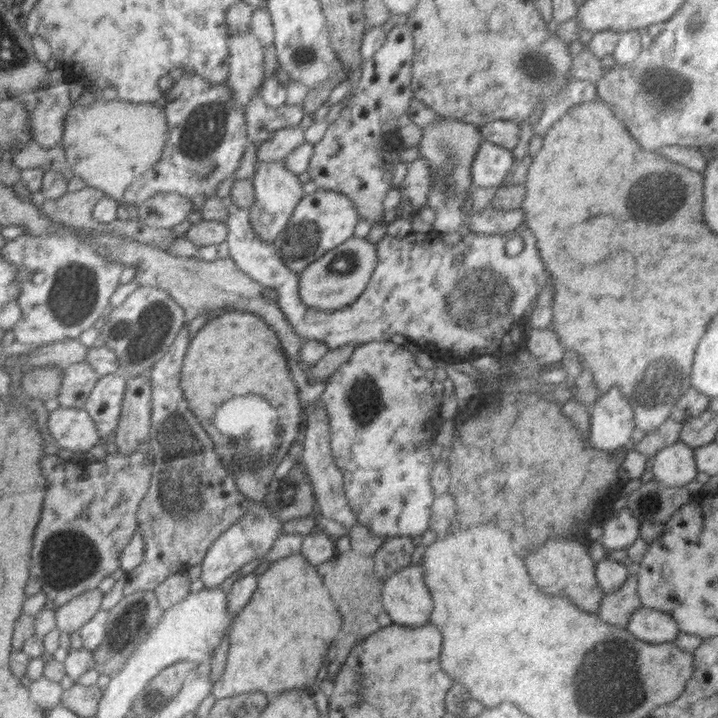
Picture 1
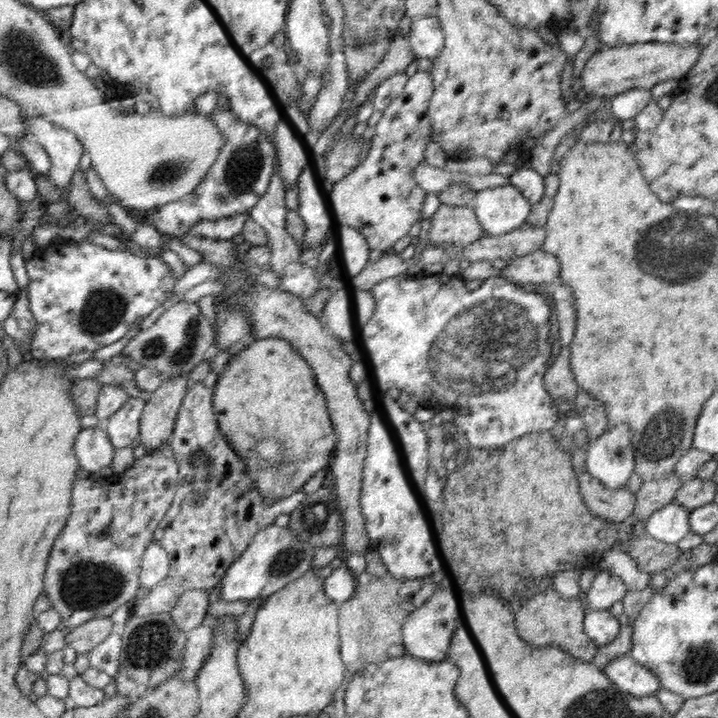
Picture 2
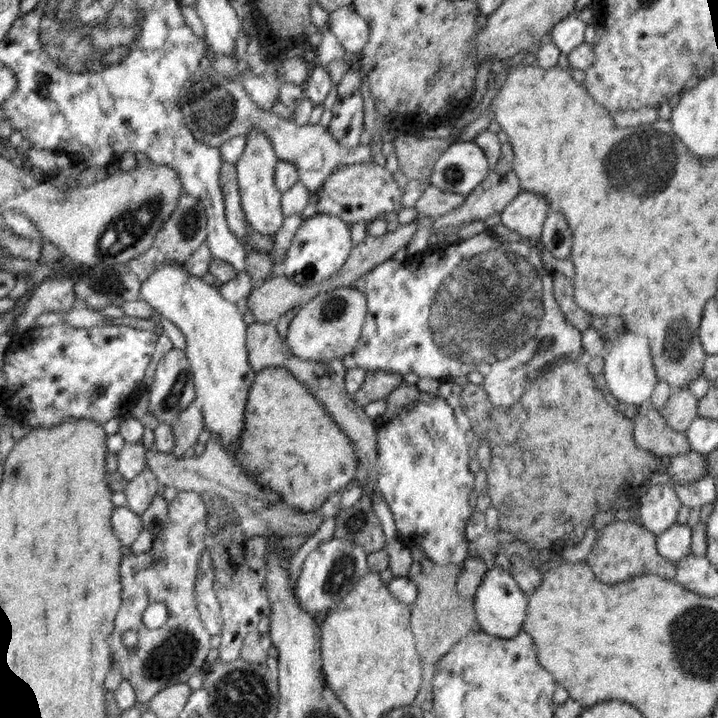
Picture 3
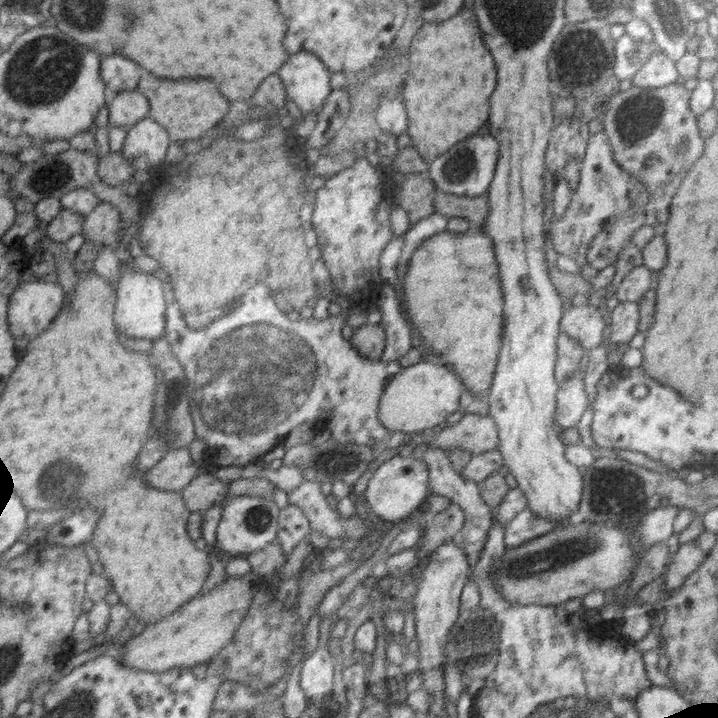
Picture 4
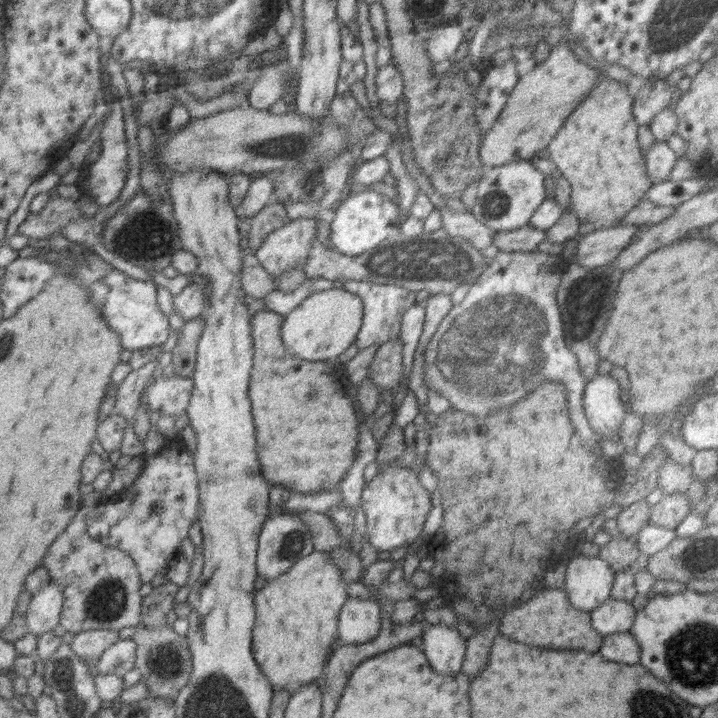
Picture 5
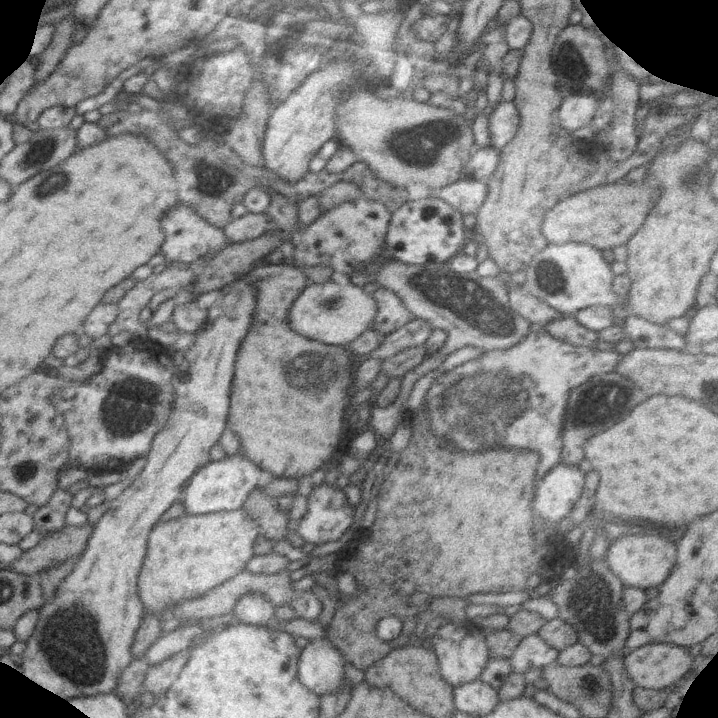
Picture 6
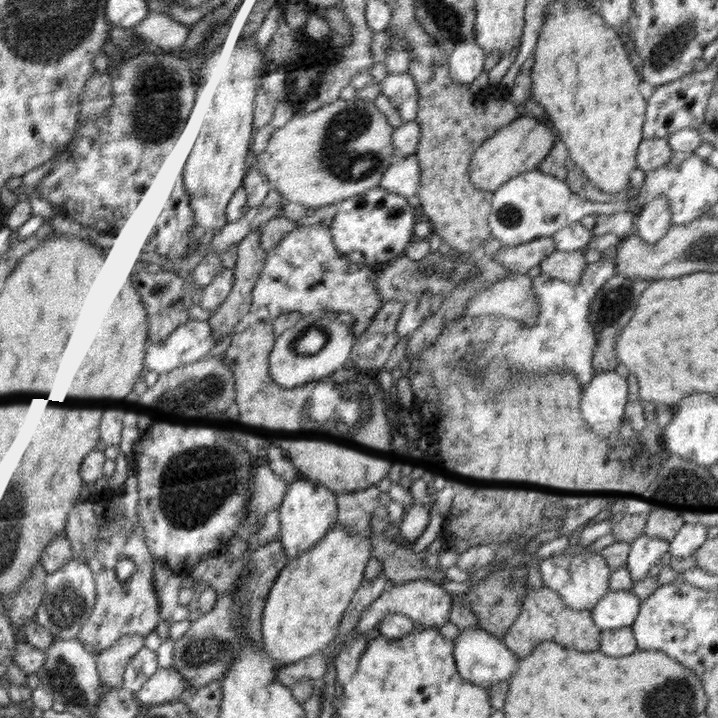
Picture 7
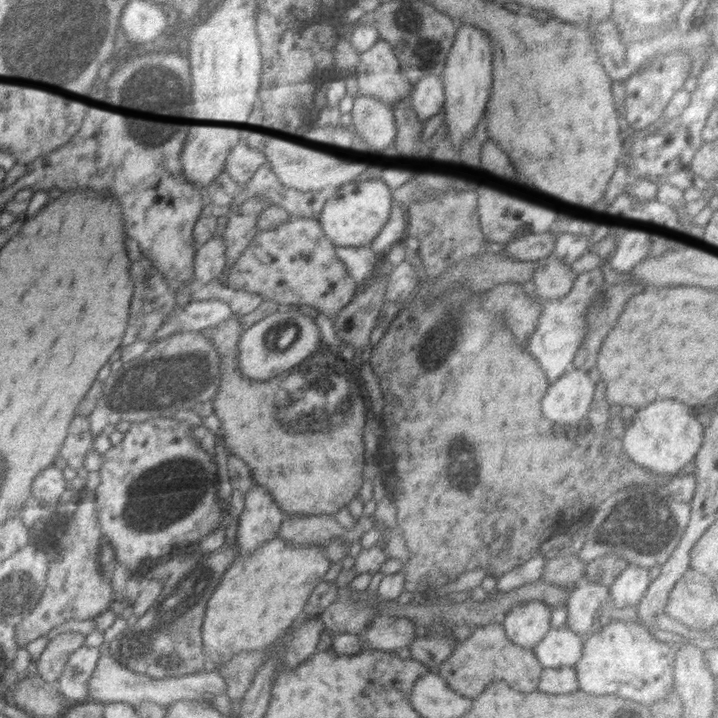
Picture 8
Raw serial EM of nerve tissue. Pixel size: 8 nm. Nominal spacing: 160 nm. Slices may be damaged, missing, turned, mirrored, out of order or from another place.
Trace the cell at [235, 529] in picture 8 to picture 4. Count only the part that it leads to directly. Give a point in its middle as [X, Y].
[466, 169]

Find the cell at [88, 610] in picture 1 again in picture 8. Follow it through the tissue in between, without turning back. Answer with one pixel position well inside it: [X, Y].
[51, 665]

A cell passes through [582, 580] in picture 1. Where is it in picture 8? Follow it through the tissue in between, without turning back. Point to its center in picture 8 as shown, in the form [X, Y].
[487, 656]

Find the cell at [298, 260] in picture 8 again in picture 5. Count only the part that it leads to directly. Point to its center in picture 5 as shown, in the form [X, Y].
[288, 248]

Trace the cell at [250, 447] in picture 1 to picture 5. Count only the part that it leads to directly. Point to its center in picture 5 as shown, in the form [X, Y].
[308, 431]

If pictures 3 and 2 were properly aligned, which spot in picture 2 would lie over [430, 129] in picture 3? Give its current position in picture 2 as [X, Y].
[481, 159]

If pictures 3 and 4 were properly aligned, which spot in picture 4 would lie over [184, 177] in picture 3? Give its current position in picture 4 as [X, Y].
[515, 580]

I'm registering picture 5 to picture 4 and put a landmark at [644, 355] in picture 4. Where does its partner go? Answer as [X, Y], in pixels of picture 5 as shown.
[105, 359]

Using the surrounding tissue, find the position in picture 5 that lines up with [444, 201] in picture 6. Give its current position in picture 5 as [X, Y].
[368, 180]

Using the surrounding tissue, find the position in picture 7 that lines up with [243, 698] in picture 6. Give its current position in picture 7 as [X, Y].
[414, 714]

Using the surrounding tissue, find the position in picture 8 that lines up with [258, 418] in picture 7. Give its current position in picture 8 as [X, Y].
[230, 402]

